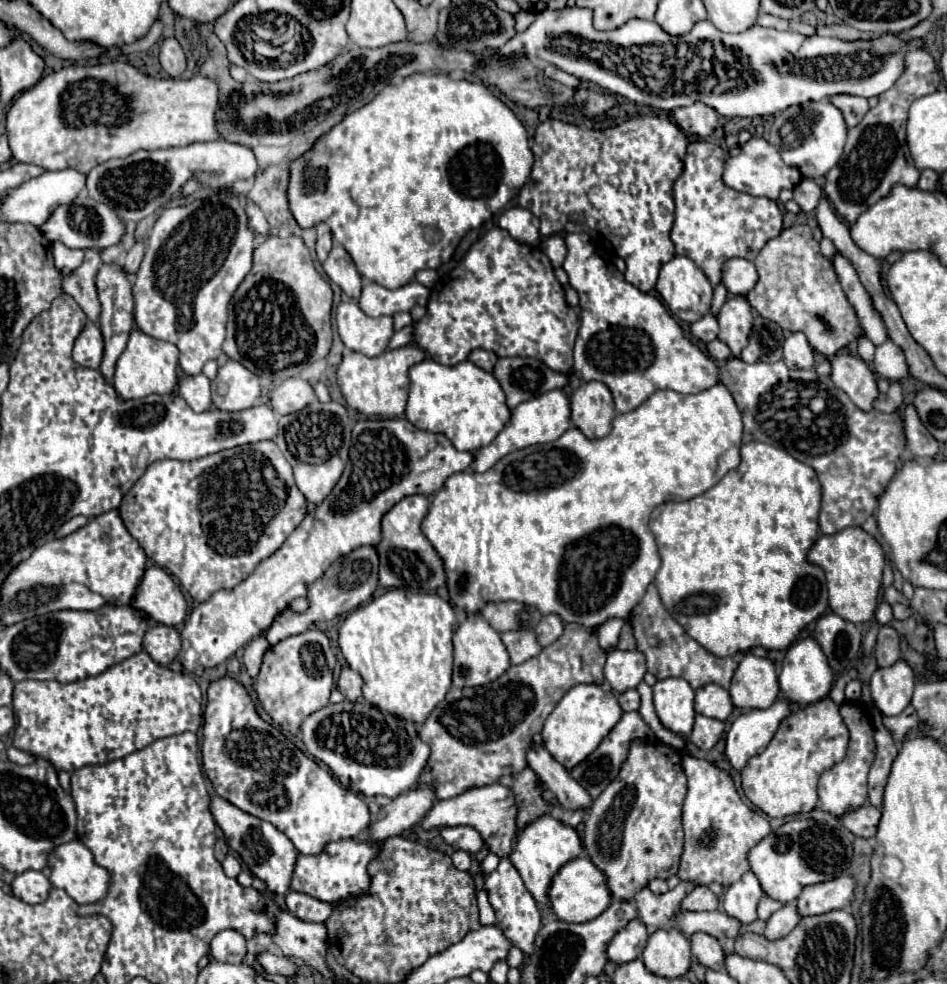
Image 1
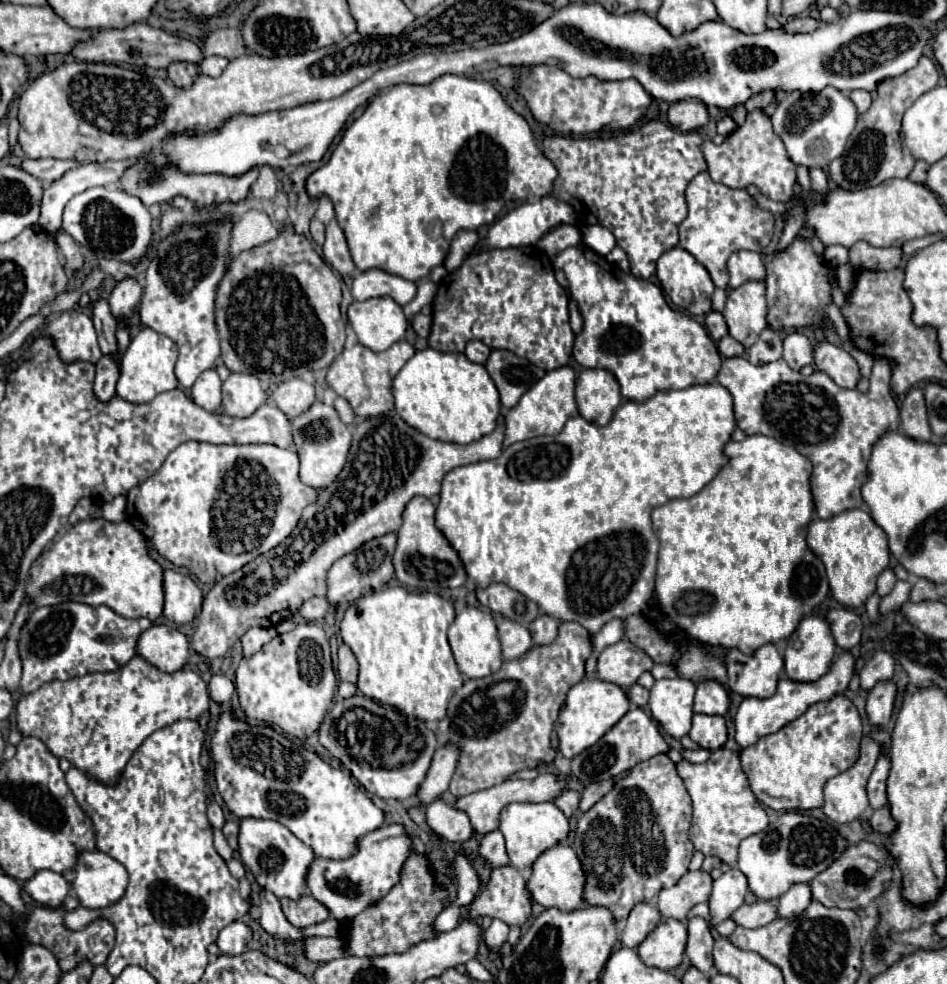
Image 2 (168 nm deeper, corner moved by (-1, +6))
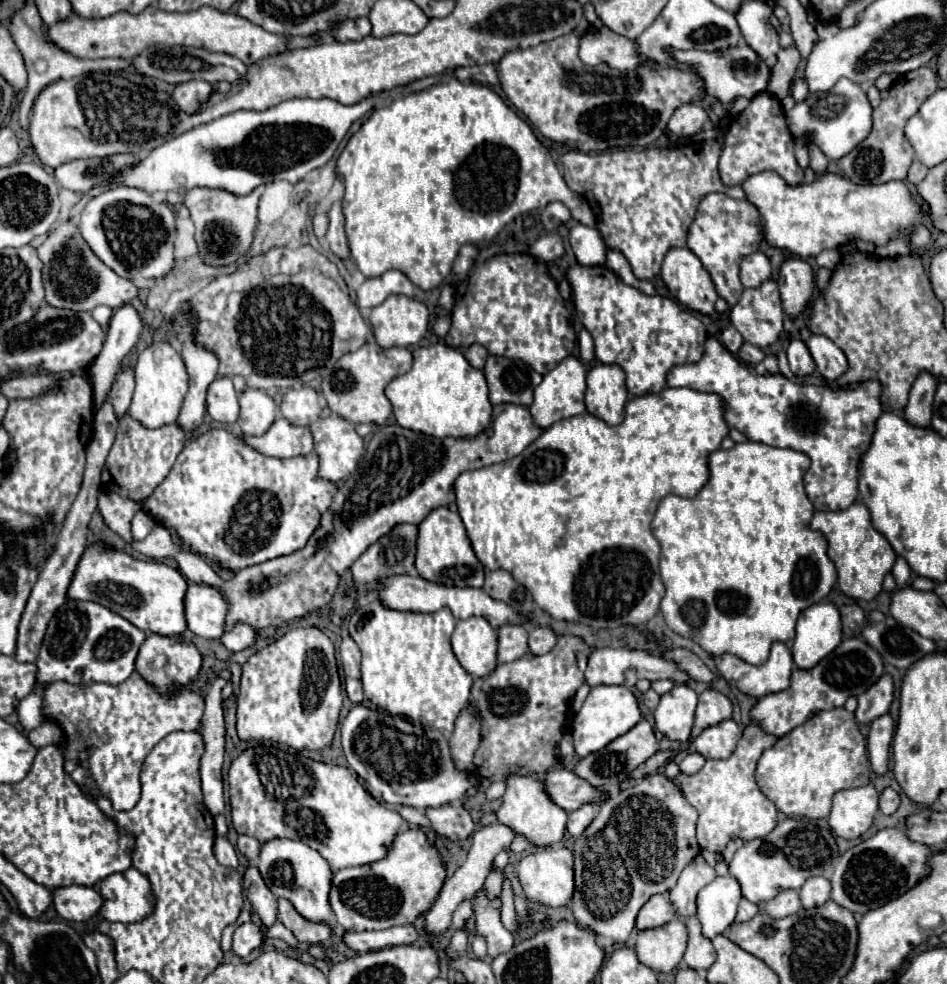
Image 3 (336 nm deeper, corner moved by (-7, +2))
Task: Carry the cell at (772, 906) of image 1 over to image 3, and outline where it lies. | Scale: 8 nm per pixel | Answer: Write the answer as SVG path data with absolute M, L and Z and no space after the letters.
M742 899L740 905L738 905L738 915L736 915L736 921L734 921L734 923L748 921L748 919L752 919L756 913L758 913L758 905L752 903L752 901L748 901L748 899Z

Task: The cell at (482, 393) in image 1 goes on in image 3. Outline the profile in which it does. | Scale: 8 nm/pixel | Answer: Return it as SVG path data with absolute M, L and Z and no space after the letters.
M442 343L416 349L412 369L388 383L386 397L390 399L390 403L394 407L394 417L396 417L398 425L412 429L412 431L420 431L424 435L432 435L432 437L470 439L470 437L476 437L482 431L486 431L492 423L492 403L488 399L488 383L484 379L484 373L474 369L460 351L456 351L454 347L442 345Z

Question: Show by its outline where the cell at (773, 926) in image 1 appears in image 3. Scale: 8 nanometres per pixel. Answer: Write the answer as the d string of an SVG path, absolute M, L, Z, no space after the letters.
M812 877L800 889L800 903L804 909L820 907L830 899L830 881L826 877Z

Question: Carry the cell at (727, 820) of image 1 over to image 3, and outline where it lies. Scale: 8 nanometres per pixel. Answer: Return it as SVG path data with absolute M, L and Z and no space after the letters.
M748 725L736 751L728 759L710 759L706 765L694 773L678 773L676 783L680 785L688 803L698 811L698 845L704 851L722 853L732 839L750 841L768 835L776 827L776 805L758 789L754 781L754 769L764 749L776 743L774 735L766 735L760 727Z

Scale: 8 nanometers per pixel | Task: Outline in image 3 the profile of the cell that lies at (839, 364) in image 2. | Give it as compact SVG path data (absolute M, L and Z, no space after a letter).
M812 335L806 341L806 345L808 345L810 355L816 361L816 367L818 367L818 371L820 371L820 375L824 379L836 381L836 379L840 379L848 371L846 355L828 337Z

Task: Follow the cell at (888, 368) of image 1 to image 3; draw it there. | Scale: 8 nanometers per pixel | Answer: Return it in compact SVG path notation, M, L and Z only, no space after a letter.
M710 335L706 341L706 351L700 363L680 365L668 373L670 387L690 387L696 391L716 393L726 403L726 423L732 429L744 433L750 441L760 441L774 447L788 447L802 451L810 457L812 465L804 475L804 487L808 499L816 505L818 511L844 511L858 499L858 463L872 443L876 431L876 421L882 415L882 385L880 381L864 381L854 391L834 391L828 387L816 385L798 385L784 375L758 375L756 369L748 363L736 359L720 341Z

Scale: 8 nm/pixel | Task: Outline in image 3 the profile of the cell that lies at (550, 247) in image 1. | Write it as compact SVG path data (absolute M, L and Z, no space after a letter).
M576 223L570 229L568 241L580 265L600 265L606 261L606 245L598 229Z

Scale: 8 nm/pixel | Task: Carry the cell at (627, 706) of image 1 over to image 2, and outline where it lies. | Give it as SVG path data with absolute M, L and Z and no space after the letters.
M634 683L634 685L630 687L630 701L632 701L632 705L644 709L644 707L648 705L648 697L650 697L650 691L644 689L642 685Z

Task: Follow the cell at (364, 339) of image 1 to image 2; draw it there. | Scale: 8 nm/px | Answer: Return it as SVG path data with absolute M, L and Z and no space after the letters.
M390 297L354 301L348 309L348 321L358 341L372 351L386 351L392 343L404 339L408 317Z

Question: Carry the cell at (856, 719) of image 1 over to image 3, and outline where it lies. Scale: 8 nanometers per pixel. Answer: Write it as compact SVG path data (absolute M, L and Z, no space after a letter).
M872 783L864 787L838 791L832 799L832 811L828 817L830 827L844 839L860 837L874 821L878 811L878 791Z

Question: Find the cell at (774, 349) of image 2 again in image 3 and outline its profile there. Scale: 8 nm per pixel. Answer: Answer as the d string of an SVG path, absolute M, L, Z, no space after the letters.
M766 355L764 361L756 365L756 371L760 371L762 375L766 375L766 373L778 373L778 357L776 355Z

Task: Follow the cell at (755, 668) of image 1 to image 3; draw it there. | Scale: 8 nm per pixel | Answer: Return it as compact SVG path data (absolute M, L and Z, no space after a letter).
M774 643L764 665L750 665L736 655L714 655L718 673L736 689L752 697L764 697L788 689L792 655L784 643Z

